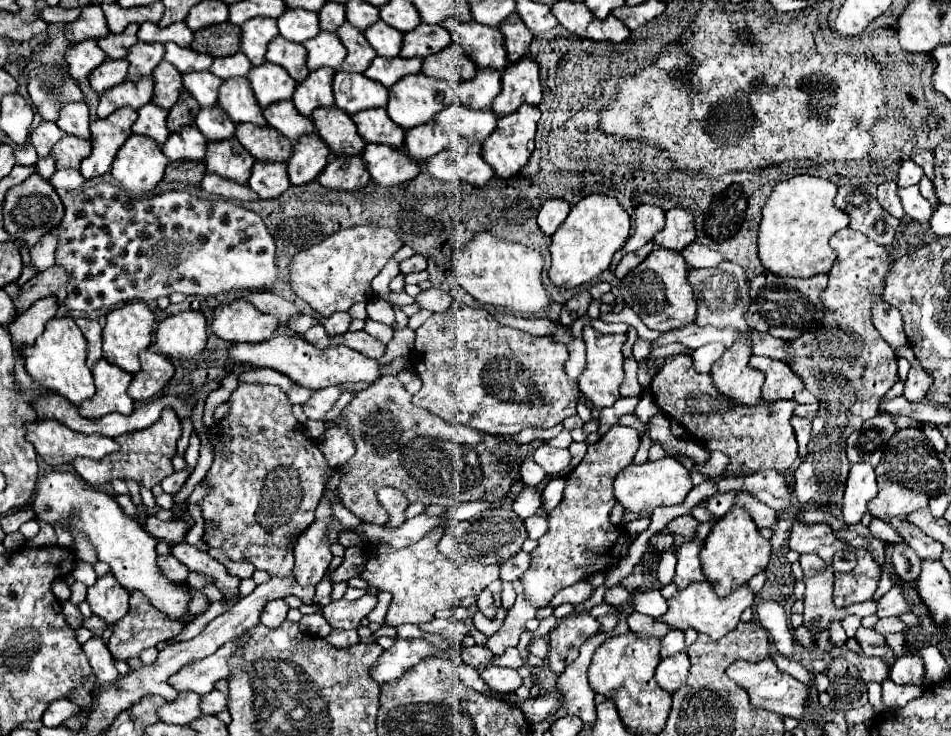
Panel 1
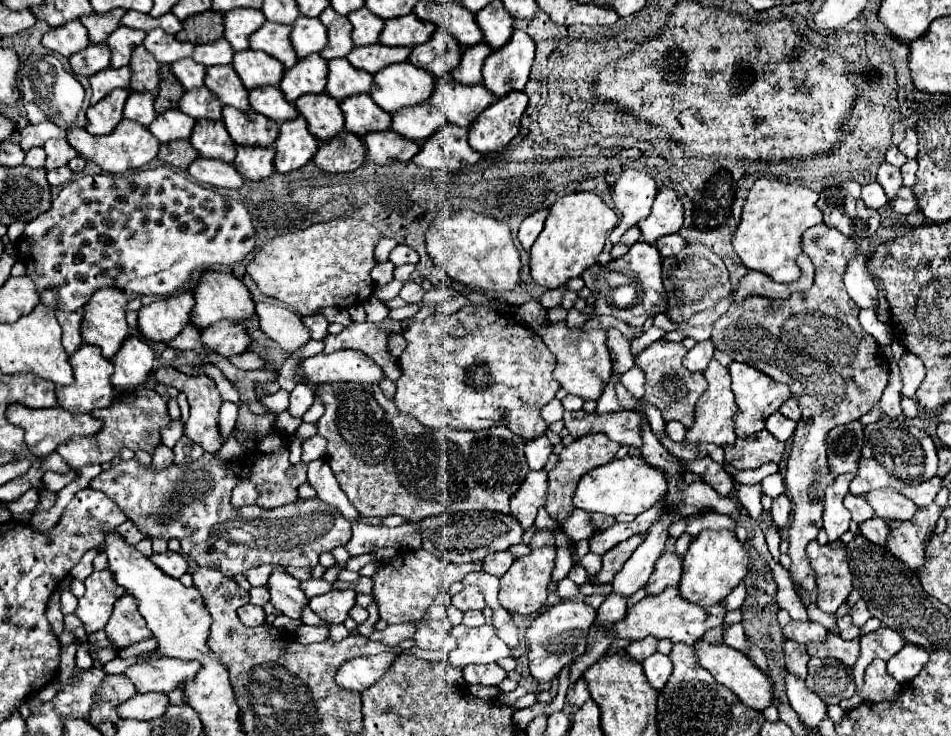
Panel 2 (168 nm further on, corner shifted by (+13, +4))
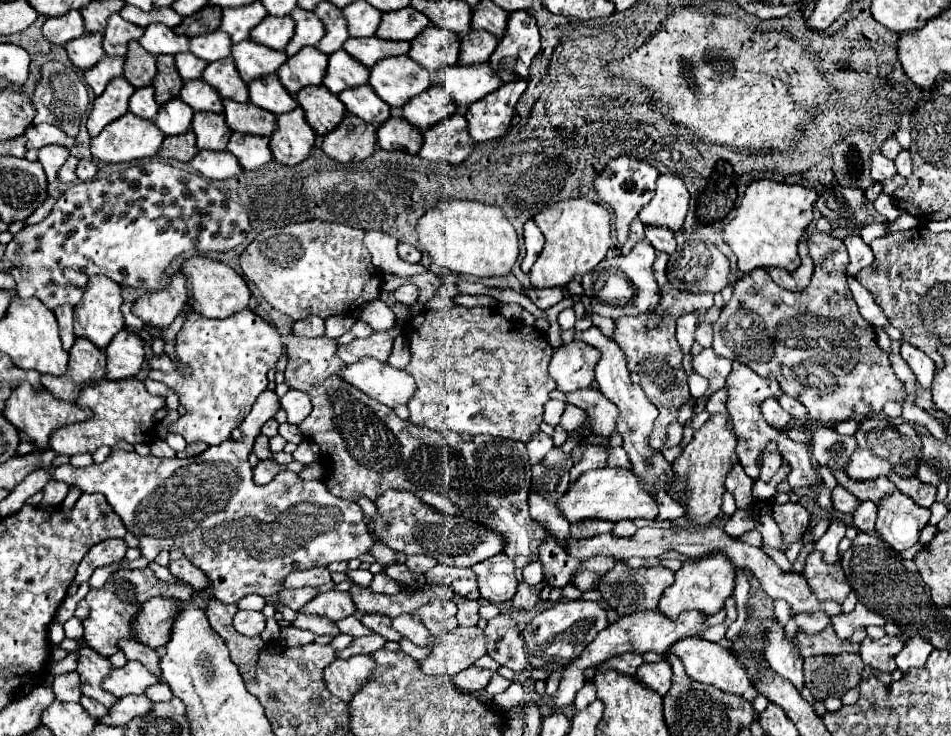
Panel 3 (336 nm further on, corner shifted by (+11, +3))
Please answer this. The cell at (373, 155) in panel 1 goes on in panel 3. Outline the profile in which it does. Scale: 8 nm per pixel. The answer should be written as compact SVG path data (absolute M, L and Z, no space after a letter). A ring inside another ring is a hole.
M391 116L377 130L377 144L383 150L395 150L397 146L401 146L409 154L417 154L423 144L423 136L417 128L411 128L411 124L407 124L403 118Z

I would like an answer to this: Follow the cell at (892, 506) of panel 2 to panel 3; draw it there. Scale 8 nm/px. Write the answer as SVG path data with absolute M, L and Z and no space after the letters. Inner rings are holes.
M835 470L833 476L837 478L837 482L849 490L853 496L857 496L861 502L865 500L871 500L875 504L879 504L885 496L893 494L895 492L895 484L891 484L891 480L887 480L885 476L879 476L877 480L871 480L871 482L857 482L857 480L851 480L843 470Z

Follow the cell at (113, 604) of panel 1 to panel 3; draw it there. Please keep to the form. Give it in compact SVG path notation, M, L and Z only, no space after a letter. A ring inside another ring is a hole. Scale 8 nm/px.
M149 568L143 570L119 570L109 576L101 588L91 588L85 596L89 604L89 616L83 620L87 644L101 656L113 656L117 652L117 640L129 638L129 624L135 612L151 596L171 596L171 598L189 598L193 588L189 584L165 584L153 576Z

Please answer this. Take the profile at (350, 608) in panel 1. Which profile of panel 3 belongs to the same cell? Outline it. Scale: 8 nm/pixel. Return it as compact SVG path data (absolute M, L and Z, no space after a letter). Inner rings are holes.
M331 590L327 594L315 596L315 600L307 602L307 606L301 608L305 614L319 614L329 620L341 620L355 612L355 604L351 600L349 592Z

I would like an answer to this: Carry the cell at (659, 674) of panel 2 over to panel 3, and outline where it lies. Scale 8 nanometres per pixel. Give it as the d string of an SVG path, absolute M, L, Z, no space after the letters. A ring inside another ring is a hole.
M667 660L661 662L653 662L653 664L641 664L641 668L637 670L637 678L647 684L647 688L659 692L661 696L665 696L671 688L671 666Z

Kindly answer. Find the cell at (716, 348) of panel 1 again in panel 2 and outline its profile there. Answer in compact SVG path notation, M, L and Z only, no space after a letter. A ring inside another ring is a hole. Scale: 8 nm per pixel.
M711 339L699 341L699 343L695 343L695 347L685 355L683 363L685 363L685 367L687 367L689 371L705 371L707 365L709 365L709 361L713 359L713 351L715 351L715 347L713 347L713 341L711 341Z

